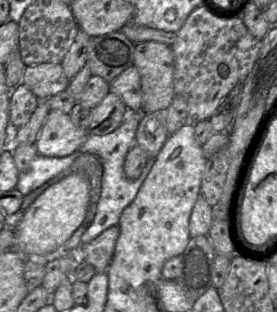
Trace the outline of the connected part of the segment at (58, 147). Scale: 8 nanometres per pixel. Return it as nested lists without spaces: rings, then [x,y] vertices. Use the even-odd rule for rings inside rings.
[[[52,110],[36,141],[38,154],[65,157],[79,150],[88,138],[87,130],[73,123],[69,114]]]

